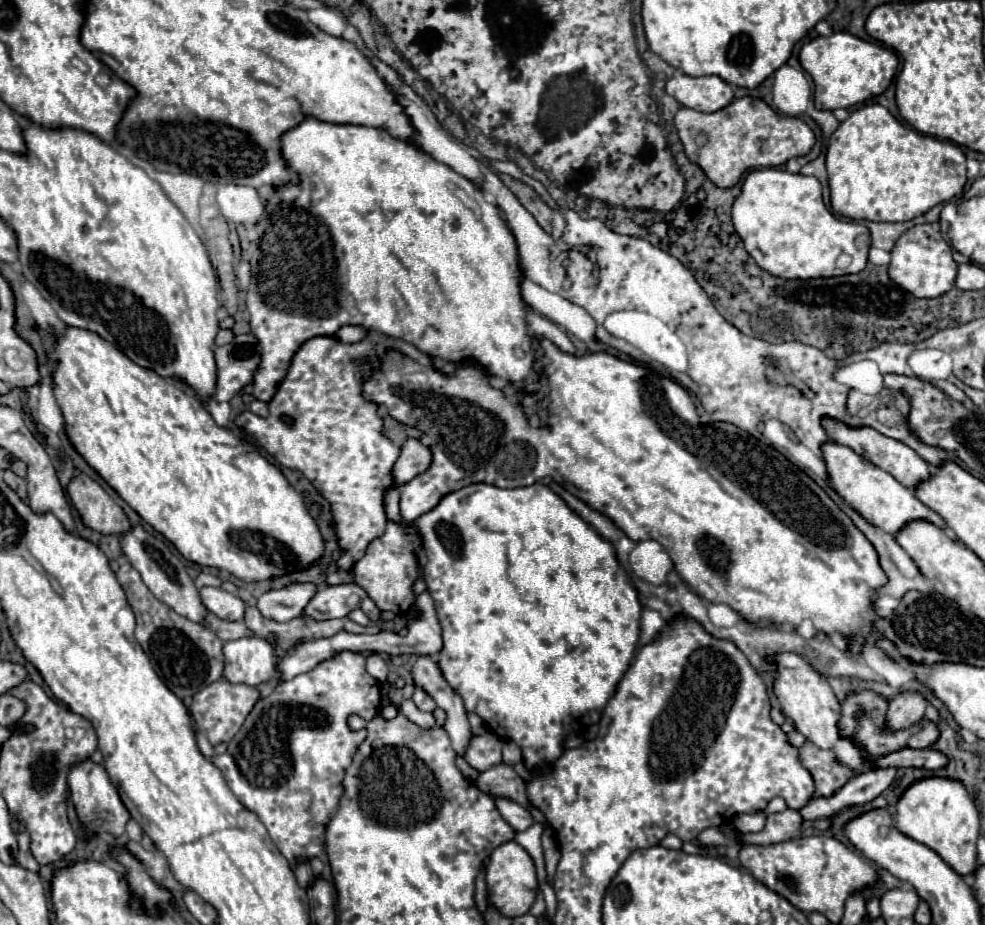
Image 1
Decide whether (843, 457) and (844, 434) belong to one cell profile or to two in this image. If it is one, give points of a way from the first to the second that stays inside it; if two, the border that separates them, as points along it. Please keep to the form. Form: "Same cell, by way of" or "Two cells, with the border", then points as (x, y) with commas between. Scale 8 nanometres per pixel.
Two cells, with the border (831, 440), (852, 448), (859, 456), (867, 458), (867, 460), (870, 460), (881, 470), (889, 472), (903, 486), (913, 490)

